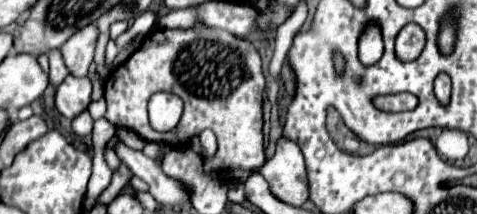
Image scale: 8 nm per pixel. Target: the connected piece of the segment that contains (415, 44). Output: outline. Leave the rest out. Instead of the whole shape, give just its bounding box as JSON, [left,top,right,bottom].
[396,23,424,61]

